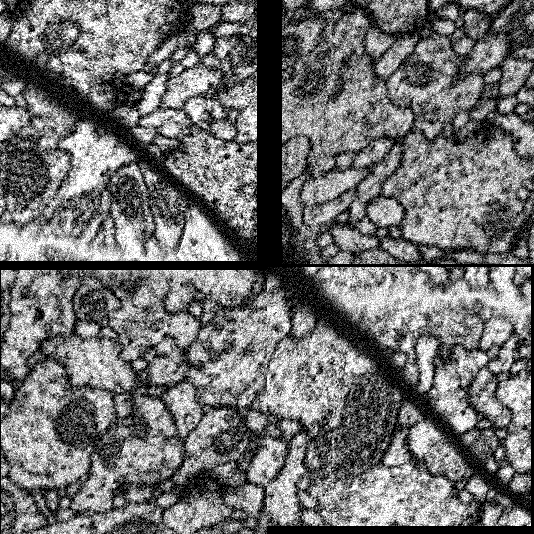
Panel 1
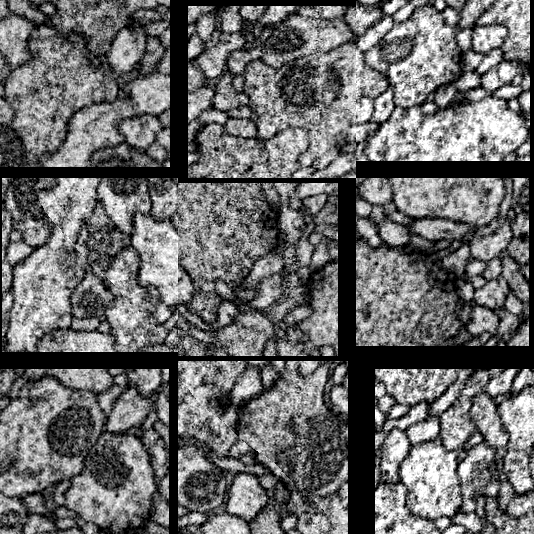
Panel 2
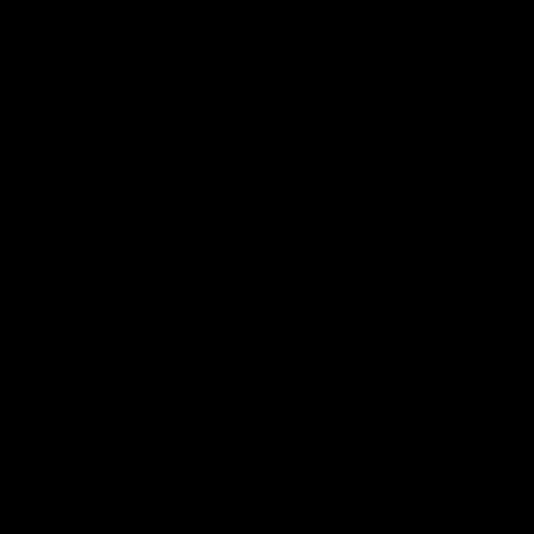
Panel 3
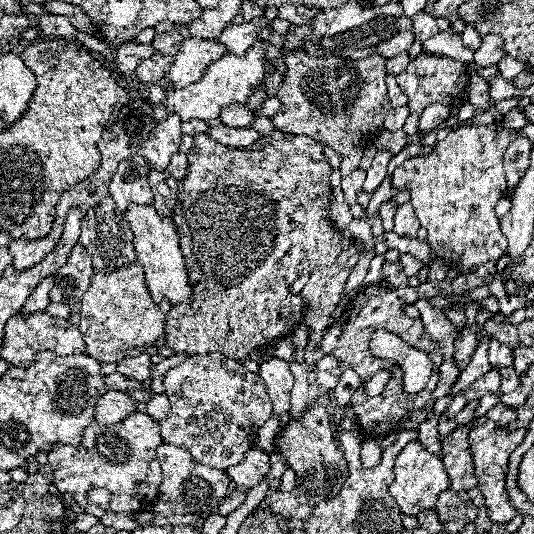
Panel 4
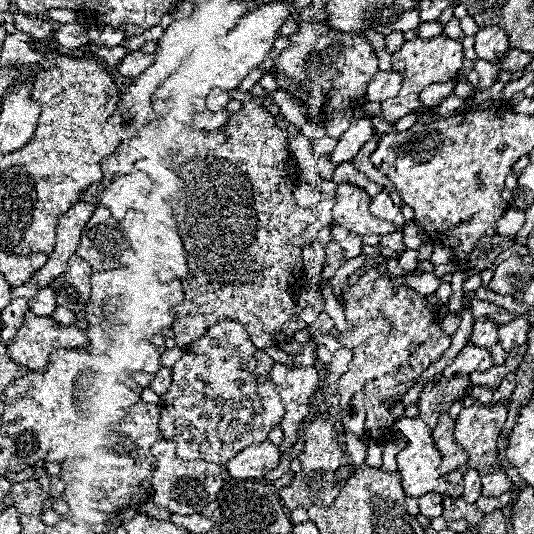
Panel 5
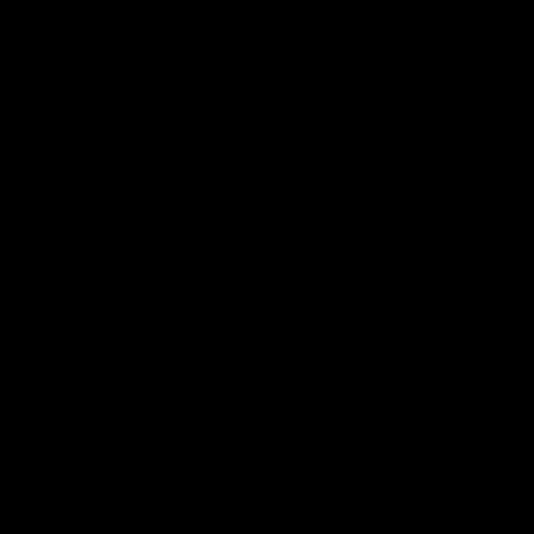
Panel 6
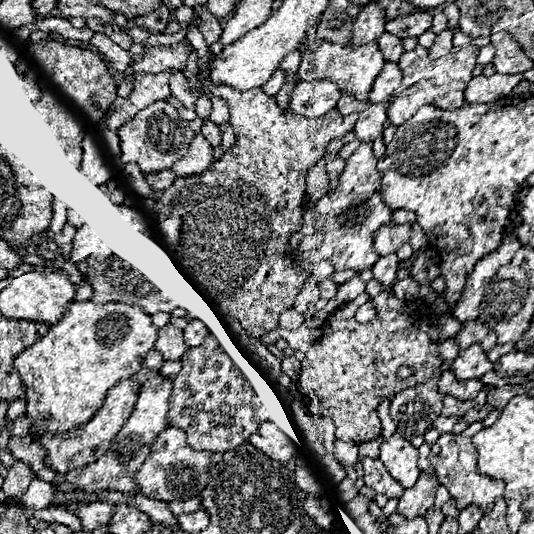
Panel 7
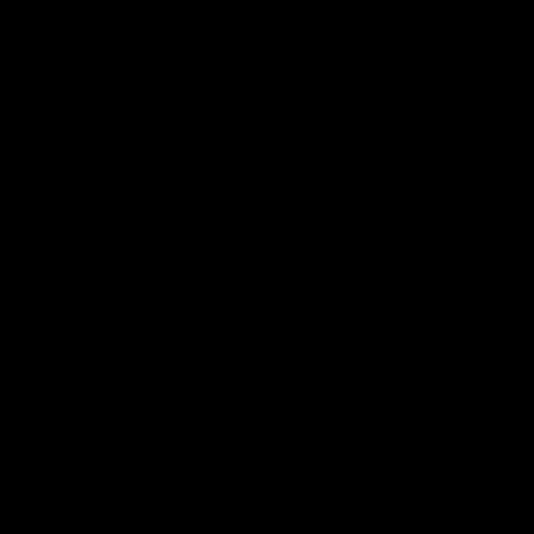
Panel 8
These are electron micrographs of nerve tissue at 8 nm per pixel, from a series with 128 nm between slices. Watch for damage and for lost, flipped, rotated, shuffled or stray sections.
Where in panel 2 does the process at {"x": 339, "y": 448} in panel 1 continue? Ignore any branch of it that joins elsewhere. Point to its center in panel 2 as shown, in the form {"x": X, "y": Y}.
{"x": 310, "y": 451}

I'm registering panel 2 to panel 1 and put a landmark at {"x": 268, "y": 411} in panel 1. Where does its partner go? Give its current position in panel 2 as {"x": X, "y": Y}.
{"x": 249, "y": 462}

